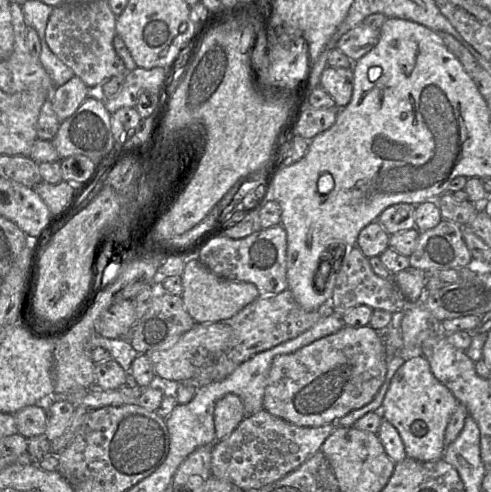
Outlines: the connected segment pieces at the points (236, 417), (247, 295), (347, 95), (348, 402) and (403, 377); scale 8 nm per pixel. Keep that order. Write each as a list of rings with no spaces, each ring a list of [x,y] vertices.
[[[227,394],[218,400],[214,408],[216,440],[227,437],[245,418],[245,410],[239,396]]]
[[[188,256],[181,276],[181,295],[186,311],[195,323],[215,323],[225,321],[260,296],[257,287],[250,282],[227,280],[207,269],[197,257]]]
[[[327,66],[322,72],[320,86],[333,98],[337,108],[342,109],[351,100],[353,80],[352,68]]]
[[[344,326],[338,332],[318,339],[291,354],[275,357],[266,380],[263,408],[297,426],[318,427],[336,424],[351,411],[367,405],[382,386],[388,362],[382,335],[371,326]]]
[[[412,353],[393,375],[380,413],[397,429],[407,457],[434,461],[443,457],[445,430],[458,404],[453,393],[434,376],[427,359]]]

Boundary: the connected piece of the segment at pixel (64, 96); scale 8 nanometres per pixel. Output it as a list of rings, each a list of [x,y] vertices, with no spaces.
[[[76,75],[60,87],[53,88],[51,97],[58,120],[63,122],[74,114],[91,94],[93,91]]]

